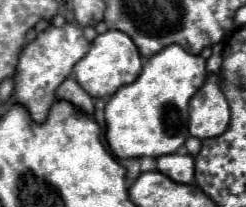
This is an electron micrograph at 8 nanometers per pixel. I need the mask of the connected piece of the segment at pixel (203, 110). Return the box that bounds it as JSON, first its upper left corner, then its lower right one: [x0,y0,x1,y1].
[189,74,229,140]

